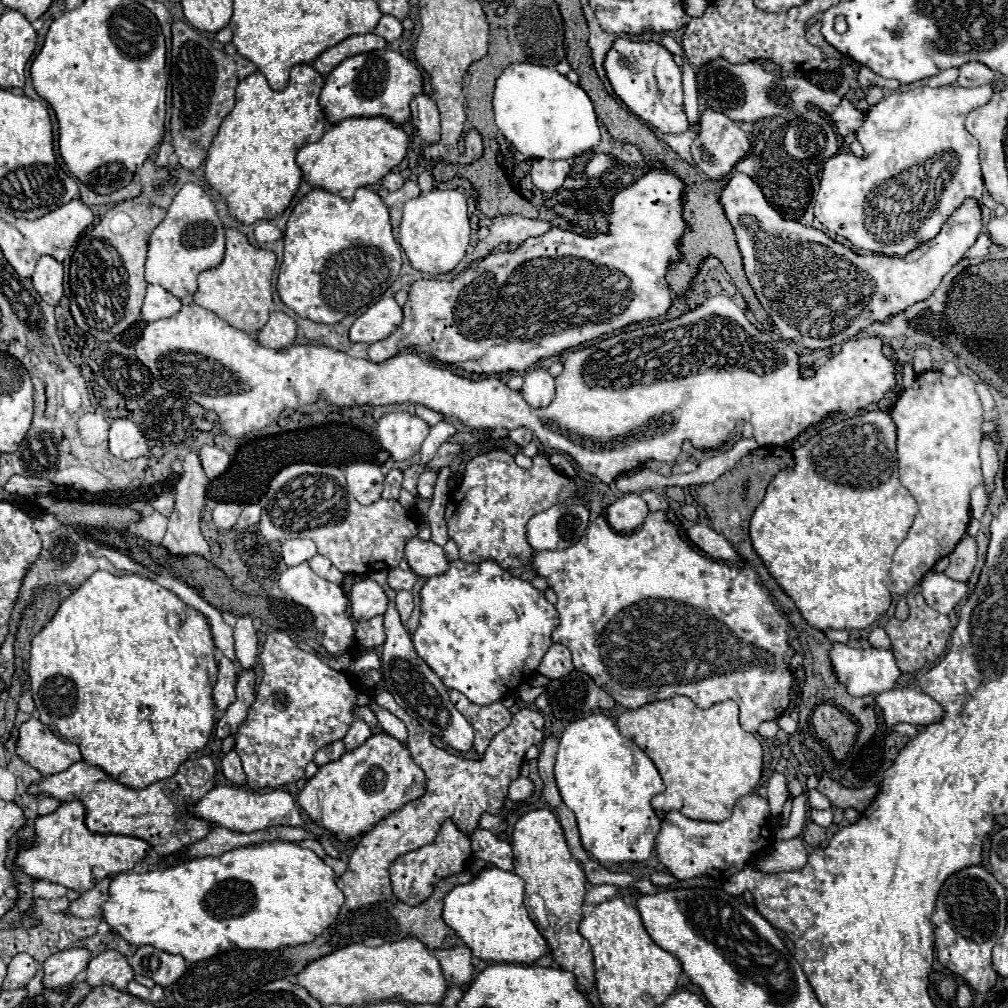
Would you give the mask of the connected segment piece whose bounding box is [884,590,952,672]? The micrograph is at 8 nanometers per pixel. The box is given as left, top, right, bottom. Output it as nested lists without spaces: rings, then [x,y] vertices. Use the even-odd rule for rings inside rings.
[[[912,590],[906,594],[906,602],[910,608],[910,616],[906,620],[888,620],[888,624],[884,626],[886,634],[890,636],[892,642],[892,652],[898,660],[898,668],[902,672],[916,672],[926,664],[932,664],[940,658],[940,654],[946,648],[946,642],[952,634],[952,626],[946,614],[940,614],[936,610],[932,610],[922,594],[918,590]]]

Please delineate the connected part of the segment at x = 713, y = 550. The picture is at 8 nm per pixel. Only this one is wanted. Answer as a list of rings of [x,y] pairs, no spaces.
[[[694,524],[690,528],[686,528],[686,536],[692,544],[696,544],[704,554],[708,554],[714,560],[730,560],[738,566],[742,566],[740,556],[736,554],[736,550],[732,546],[728,546],[728,540],[718,534],[716,530],[712,530],[706,524]]]

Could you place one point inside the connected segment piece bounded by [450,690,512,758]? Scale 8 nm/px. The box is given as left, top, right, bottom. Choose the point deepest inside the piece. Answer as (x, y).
(487, 721)

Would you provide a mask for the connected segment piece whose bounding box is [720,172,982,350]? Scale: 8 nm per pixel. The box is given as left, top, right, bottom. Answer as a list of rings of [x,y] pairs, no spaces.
[[[734,172],[728,184],[720,192],[722,208],[726,212],[726,218],[730,220],[732,228],[736,230],[736,236],[742,242],[742,258],[748,272],[750,286],[756,292],[756,298],[760,300],[762,308],[772,318],[774,326],[778,328],[780,336],[784,340],[792,340],[798,346],[810,348],[810,350],[824,350],[832,348],[836,344],[842,344],[862,330],[866,330],[874,322],[886,322],[890,316],[896,316],[898,312],[904,312],[908,306],[914,306],[916,302],[928,300],[932,292],[940,286],[940,280],[954,264],[958,264],[968,248],[976,242],[978,234],[982,232],[982,218],[980,218],[980,204],[976,200],[966,200],[942,226],[940,234],[920,244],[916,250],[906,254],[904,258],[896,256],[882,256],[882,254],[864,254],[858,256],[850,248],[842,246],[840,242],[830,240],[824,232],[816,228],[802,226],[796,220],[784,220],[764,198],[760,186],[746,174]]]

